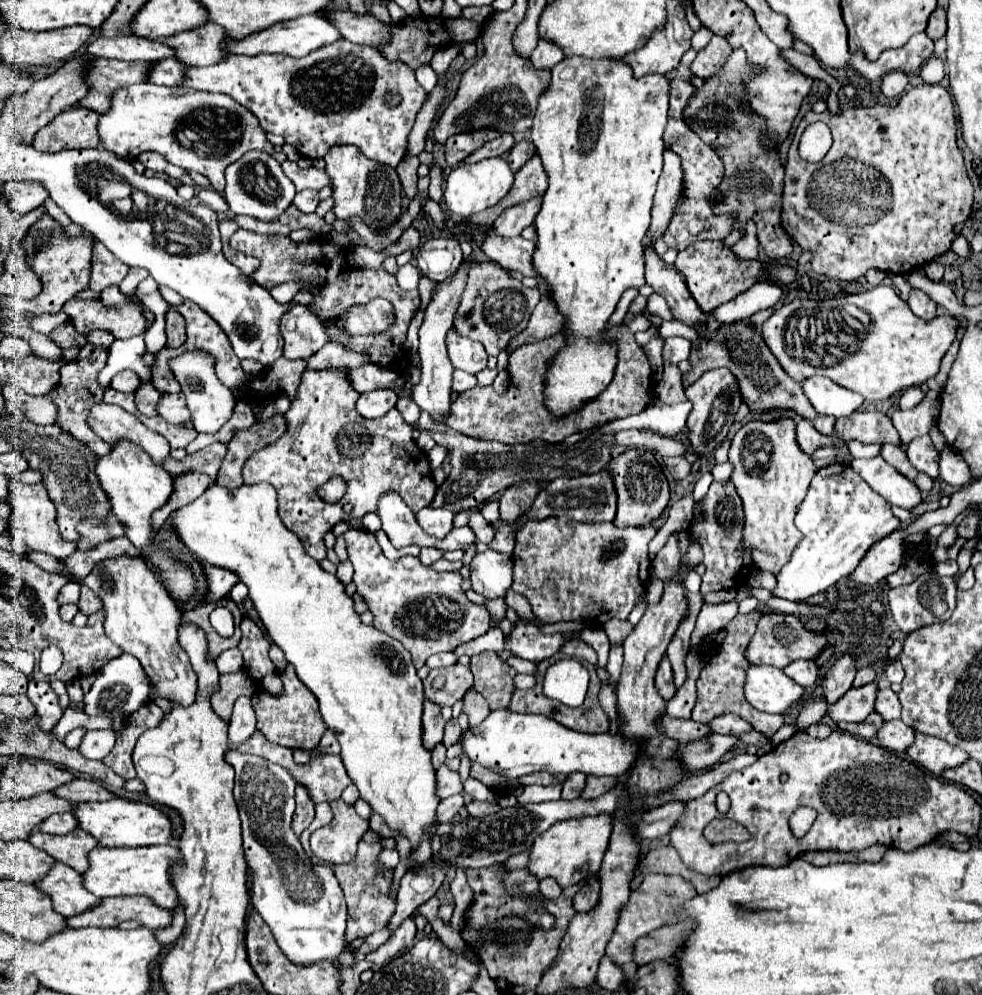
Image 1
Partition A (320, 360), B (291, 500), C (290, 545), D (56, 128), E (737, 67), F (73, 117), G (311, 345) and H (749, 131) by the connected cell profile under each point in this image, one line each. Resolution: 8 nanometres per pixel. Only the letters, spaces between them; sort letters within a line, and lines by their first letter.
A
B
C
D F
E H
G

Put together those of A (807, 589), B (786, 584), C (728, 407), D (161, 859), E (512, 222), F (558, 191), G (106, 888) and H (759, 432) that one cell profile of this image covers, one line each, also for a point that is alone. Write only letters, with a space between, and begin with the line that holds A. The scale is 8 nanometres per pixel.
A B
C
D G
E
F
H

